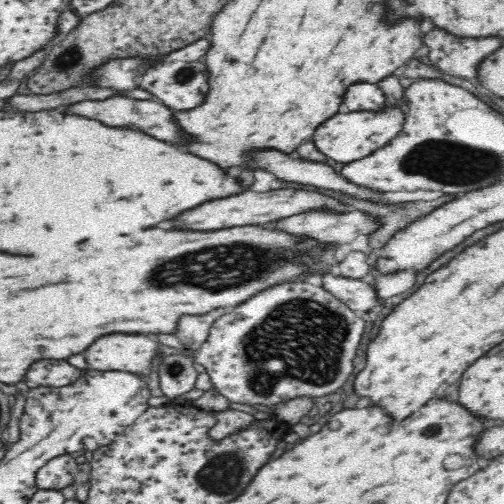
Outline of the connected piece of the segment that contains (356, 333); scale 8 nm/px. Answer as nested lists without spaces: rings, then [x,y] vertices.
[[[280,284],[280,288],[272,288],[272,292],[260,292],[260,296],[254,296],[248,304],[244,304],[244,308],[236,308],[236,312],[228,312],[222,318],[218,318],[218,322],[212,326],[212,332],[208,336],[208,342],[202,344],[202,348],[198,348],[196,352],[192,352],[192,360],[202,364],[206,368],[206,374],[210,374],[212,382],[214,382],[214,390],[218,394],[222,394],[224,398],[228,398],[230,402],[236,404],[264,404],[264,406],[276,406],[288,400],[294,400],[298,396],[310,396],[310,398],[320,398],[320,396],[330,396],[334,394],[338,388],[342,388],[348,378],[354,372],[354,358],[358,356],[358,348],[360,348],[360,340],[364,334],[364,320],[358,318],[352,308],[348,308],[346,302],[342,302],[340,298],[336,298],[332,292],[328,292],[324,286],[312,286],[312,284]]]

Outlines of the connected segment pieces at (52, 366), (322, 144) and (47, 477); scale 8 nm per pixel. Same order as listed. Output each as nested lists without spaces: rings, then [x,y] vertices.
[[[40,360],[36,362],[36,368],[28,372],[28,380],[24,382],[32,388],[64,388],[74,384],[80,376],[84,376],[84,370],[78,370],[64,360],[60,360],[60,364],[56,364],[56,360]]]
[[[402,96],[402,102],[384,104],[378,110],[356,110],[348,114],[336,114],[330,120],[320,124],[320,128],[316,130],[316,136],[312,136],[314,144],[328,158],[344,166],[350,162],[362,160],[366,156],[372,156],[376,150],[384,148],[386,144],[396,140],[396,136],[402,134],[404,122],[406,122],[406,104],[408,104],[408,98]]]
[[[58,456],[44,464],[36,474],[36,486],[40,492],[62,492],[66,486],[76,484],[78,464],[72,456]]]

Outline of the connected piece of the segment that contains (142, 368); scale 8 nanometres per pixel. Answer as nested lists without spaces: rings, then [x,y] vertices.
[[[104,336],[84,352],[88,368],[98,372],[130,372],[134,376],[150,374],[150,362],[156,362],[158,342],[150,336]]]

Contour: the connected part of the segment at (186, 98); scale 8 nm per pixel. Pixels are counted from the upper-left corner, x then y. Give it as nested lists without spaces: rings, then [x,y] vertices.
[[[172,60],[172,62],[164,62],[164,64],[156,62],[140,76],[138,86],[142,90],[152,92],[158,102],[166,104],[172,110],[192,110],[192,108],[196,108],[204,102],[204,98],[210,90],[210,86],[208,86],[208,68],[206,68],[204,60],[200,60],[200,62]]]

